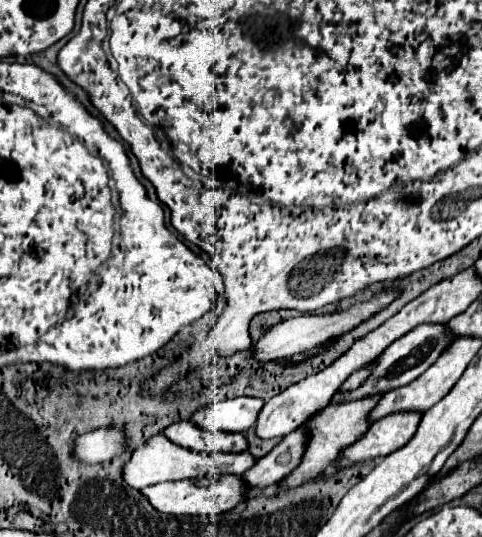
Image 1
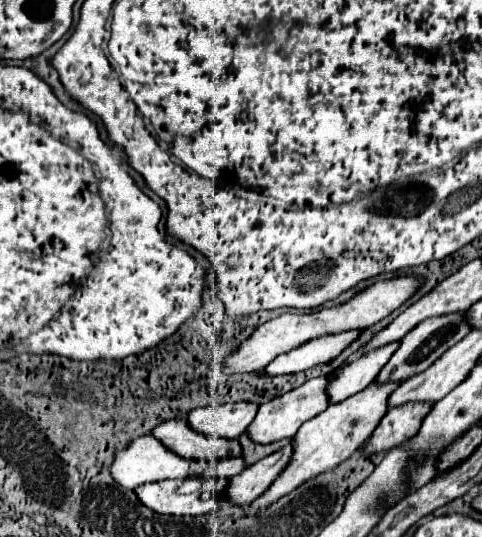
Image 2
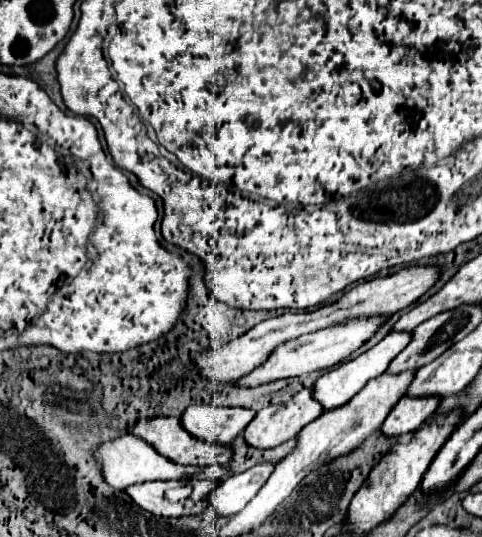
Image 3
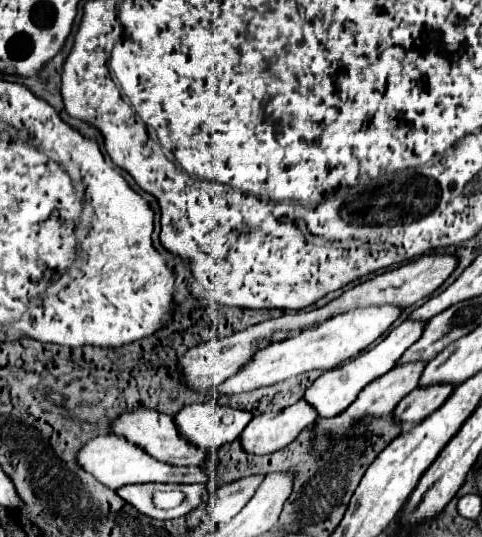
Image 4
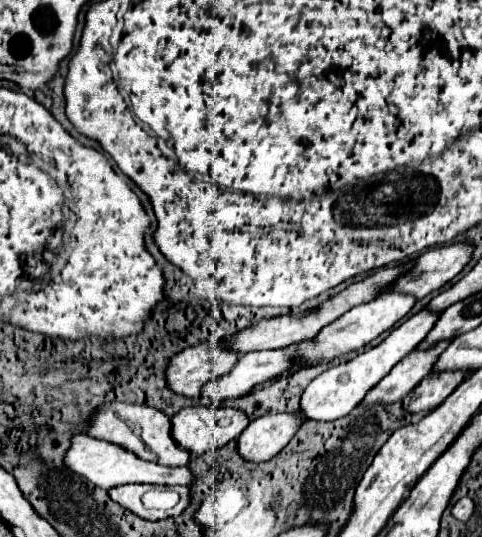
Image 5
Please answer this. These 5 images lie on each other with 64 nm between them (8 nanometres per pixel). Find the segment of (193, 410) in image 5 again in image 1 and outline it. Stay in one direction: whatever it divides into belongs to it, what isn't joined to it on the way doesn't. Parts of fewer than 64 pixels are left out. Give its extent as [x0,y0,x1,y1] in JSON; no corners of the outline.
[192,396,264,432]

